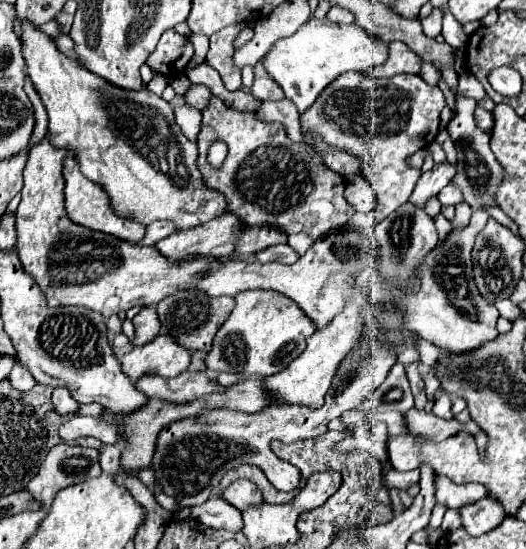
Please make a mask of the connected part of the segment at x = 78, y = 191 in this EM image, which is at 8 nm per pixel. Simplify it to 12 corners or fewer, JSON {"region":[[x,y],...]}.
{"region":[[64,159],[66,215],[92,231],[136,243],[142,223],[118,219],[102,187]]}

